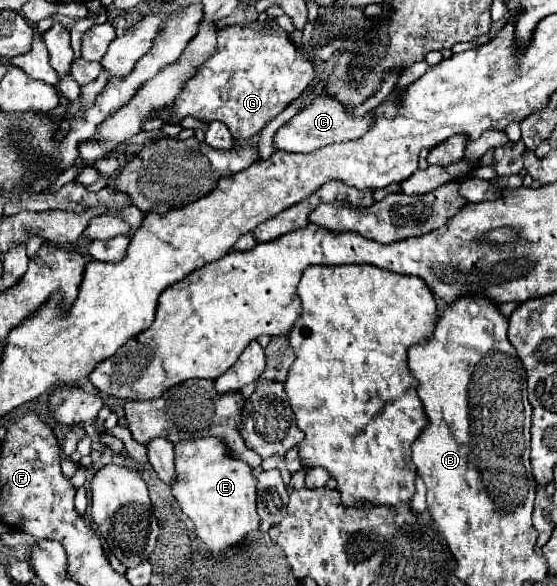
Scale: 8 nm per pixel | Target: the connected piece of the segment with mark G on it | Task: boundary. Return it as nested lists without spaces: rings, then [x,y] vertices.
[[[227,25],[217,29],[217,37],[219,41],[215,55],[209,55],[209,59],[201,65],[201,71],[197,71],[197,75],[193,75],[193,79],[185,83],[181,95],[177,97],[177,103],[169,107],[169,111],[155,111],[153,117],[173,125],[181,123],[187,115],[207,123],[221,121],[229,127],[235,139],[247,139],[257,135],[273,117],[277,117],[291,101],[295,101],[307,89],[311,79],[315,77],[315,65],[297,51],[289,35],[281,29],[271,29],[265,33],[265,27]]]

